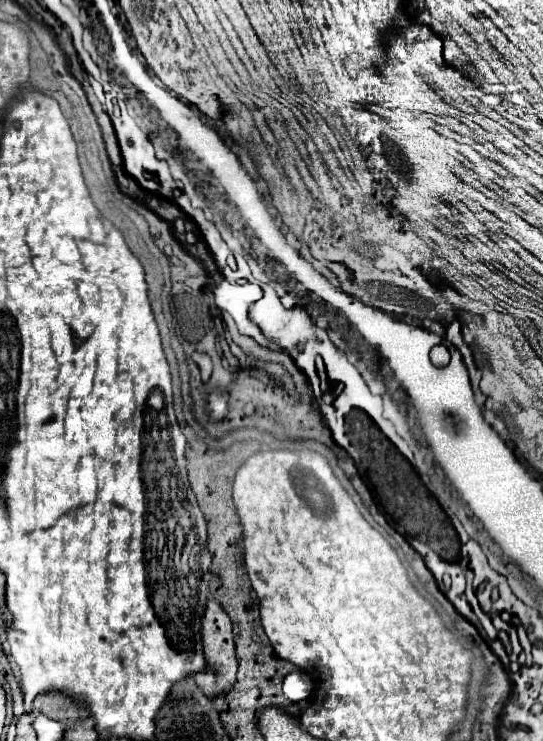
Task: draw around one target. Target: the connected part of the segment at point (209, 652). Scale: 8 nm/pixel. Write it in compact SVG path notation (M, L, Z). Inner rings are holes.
M208 600L208 606L206 606L204 618L202 618L202 640L204 640L204 654L206 654L206 660L208 660L208 670L192 674L192 678L196 680L196 684L202 688L202 692L208 698L218 698L220 694L230 692L228 688L236 684L238 658L236 658L236 650L234 650L232 622L216 600Z

